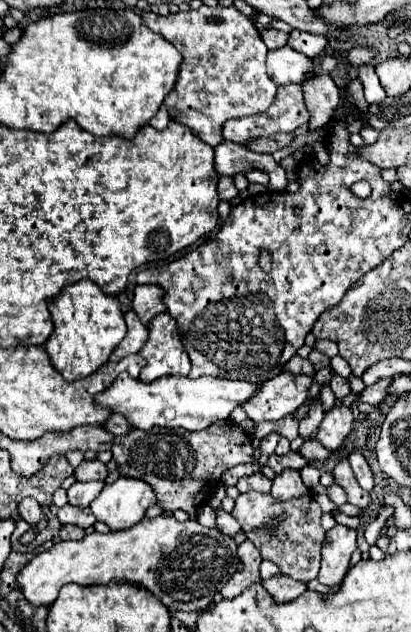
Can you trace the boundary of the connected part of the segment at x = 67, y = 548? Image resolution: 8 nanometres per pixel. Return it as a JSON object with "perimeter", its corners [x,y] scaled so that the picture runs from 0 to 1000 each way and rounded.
{"perimeter":[[[392,815],[377,821],[348,821],[324,837],[270,840],[270,843],[212,843],[197,856],[148,856],[134,859],[119,872],[80,881],[41,913],[41,926],[56,935],[61,948],[80,957],[124,957],[144,932],[163,922],[187,926],[260,926],[270,919],[314,919],[348,926],[367,935],[411,967],[494,967],[509,954],[538,948],[543,926],[577,907],[586,891],[577,878],[582,859],[562,847],[543,847],[528,837],[494,834],[479,821],[436,828],[421,815]]]}

